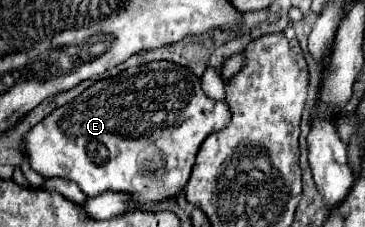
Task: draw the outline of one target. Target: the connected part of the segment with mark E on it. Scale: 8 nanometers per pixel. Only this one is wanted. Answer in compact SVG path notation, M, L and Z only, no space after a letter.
M157 60L131 66L125 72L95 82L73 102L57 108L41 120L23 142L33 170L43 178L65 178L79 184L87 196L101 192L123 192L139 208L149 202L161 202L179 194L191 174L195 156L203 140L229 124L227 104L215 102L201 90L199 78L173 62Z

